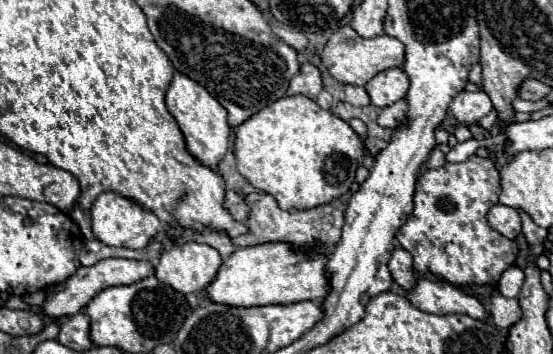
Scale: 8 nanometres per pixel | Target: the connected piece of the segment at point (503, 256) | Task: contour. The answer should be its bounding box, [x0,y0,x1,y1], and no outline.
[397,156,517,286]

